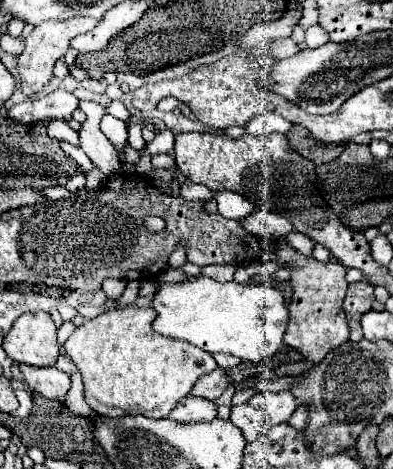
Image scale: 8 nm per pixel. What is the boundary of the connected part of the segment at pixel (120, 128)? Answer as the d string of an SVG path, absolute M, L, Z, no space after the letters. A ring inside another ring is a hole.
M105 114L101 118L101 132L115 144L115 146L125 146L127 144L127 122Z

